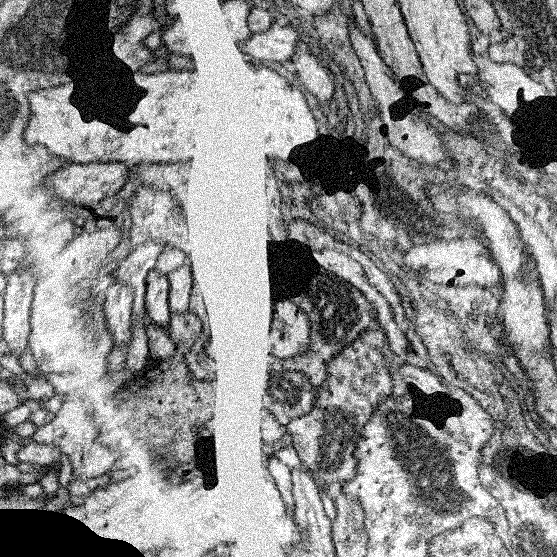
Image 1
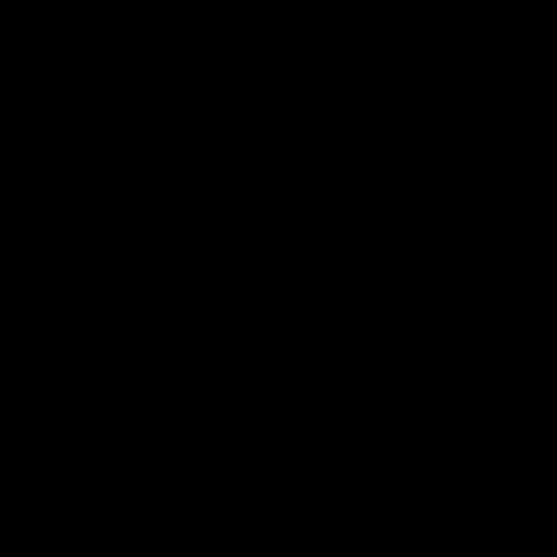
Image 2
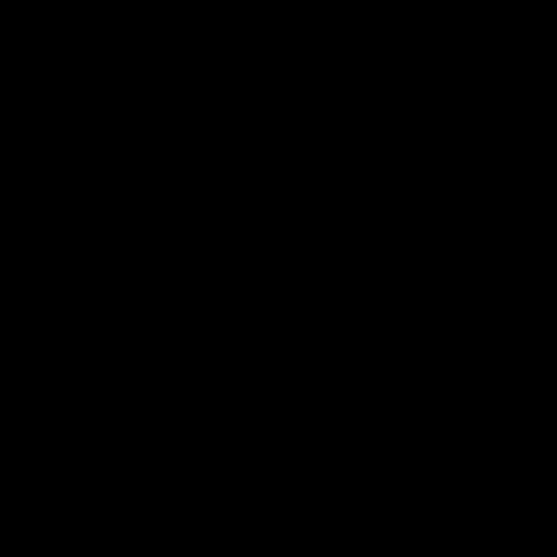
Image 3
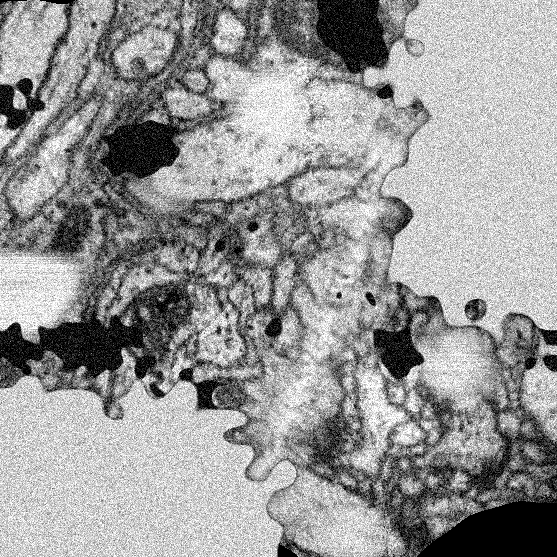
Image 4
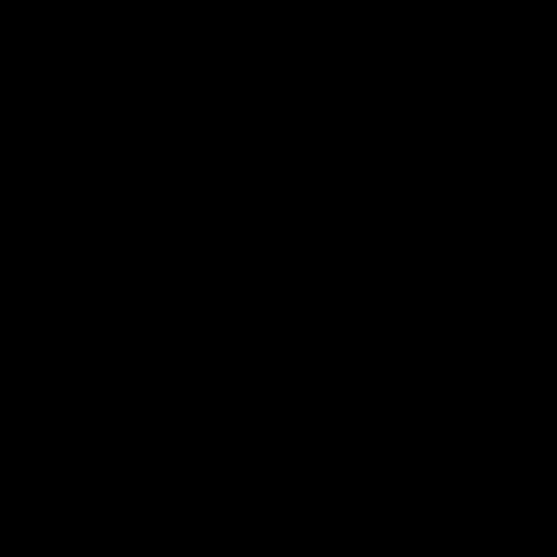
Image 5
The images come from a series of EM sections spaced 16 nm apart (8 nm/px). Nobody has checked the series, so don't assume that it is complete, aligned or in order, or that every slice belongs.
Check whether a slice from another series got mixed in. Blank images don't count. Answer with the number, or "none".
none

